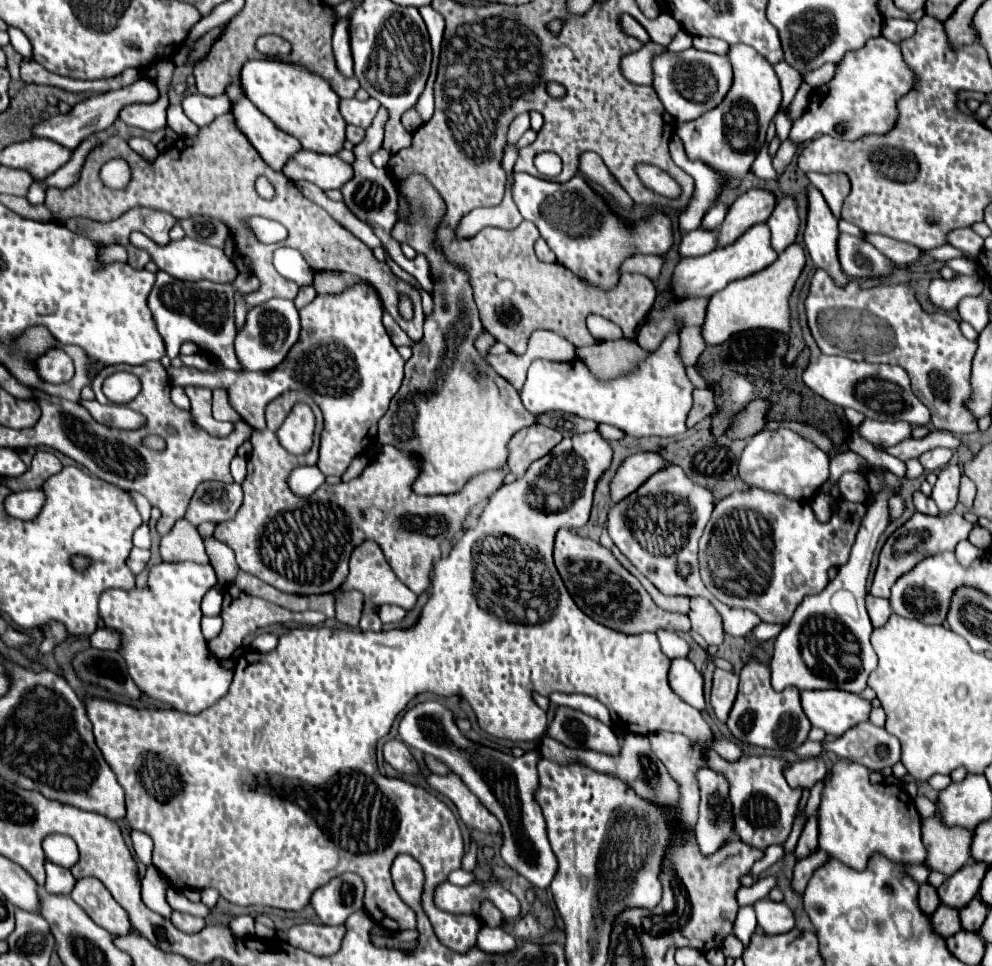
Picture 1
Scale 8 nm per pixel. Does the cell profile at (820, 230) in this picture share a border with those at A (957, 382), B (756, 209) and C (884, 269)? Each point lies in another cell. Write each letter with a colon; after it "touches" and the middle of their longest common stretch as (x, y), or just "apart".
A: touches (831, 278)
B: apart
C: touches (839, 259)

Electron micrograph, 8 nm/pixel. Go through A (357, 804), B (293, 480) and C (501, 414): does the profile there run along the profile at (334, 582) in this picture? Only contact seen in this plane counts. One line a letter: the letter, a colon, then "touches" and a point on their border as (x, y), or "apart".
A: touches (443, 556)
B: touches (295, 493)
C: touches (421, 471)

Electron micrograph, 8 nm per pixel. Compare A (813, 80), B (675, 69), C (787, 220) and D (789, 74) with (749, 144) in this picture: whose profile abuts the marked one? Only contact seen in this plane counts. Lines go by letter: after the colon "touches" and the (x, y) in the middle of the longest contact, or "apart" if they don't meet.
A: apart
B: touches (721, 101)
C: apart
D: touches (779, 84)

